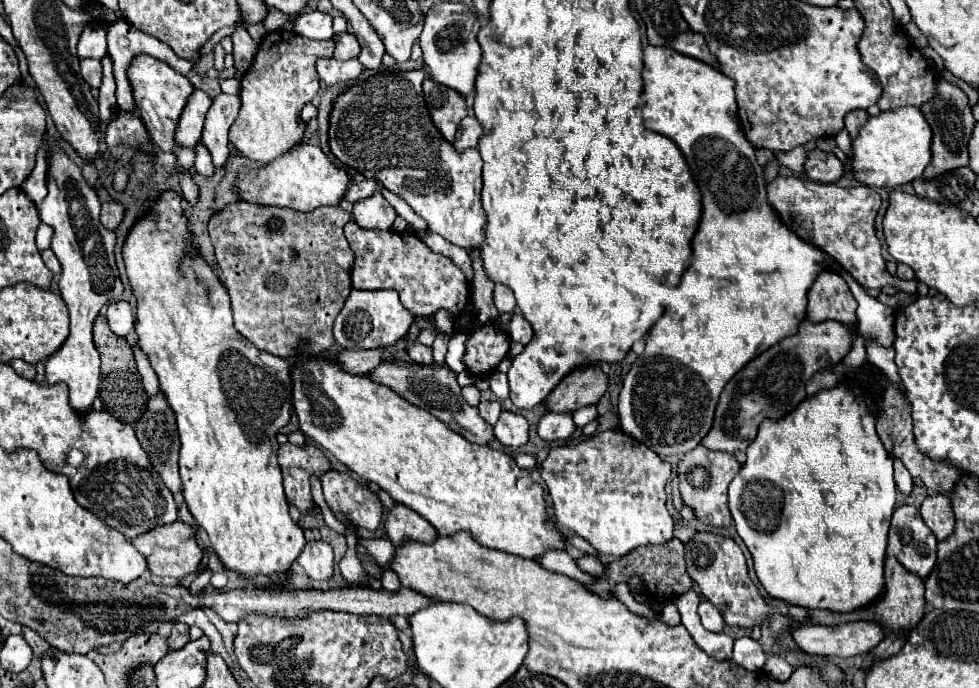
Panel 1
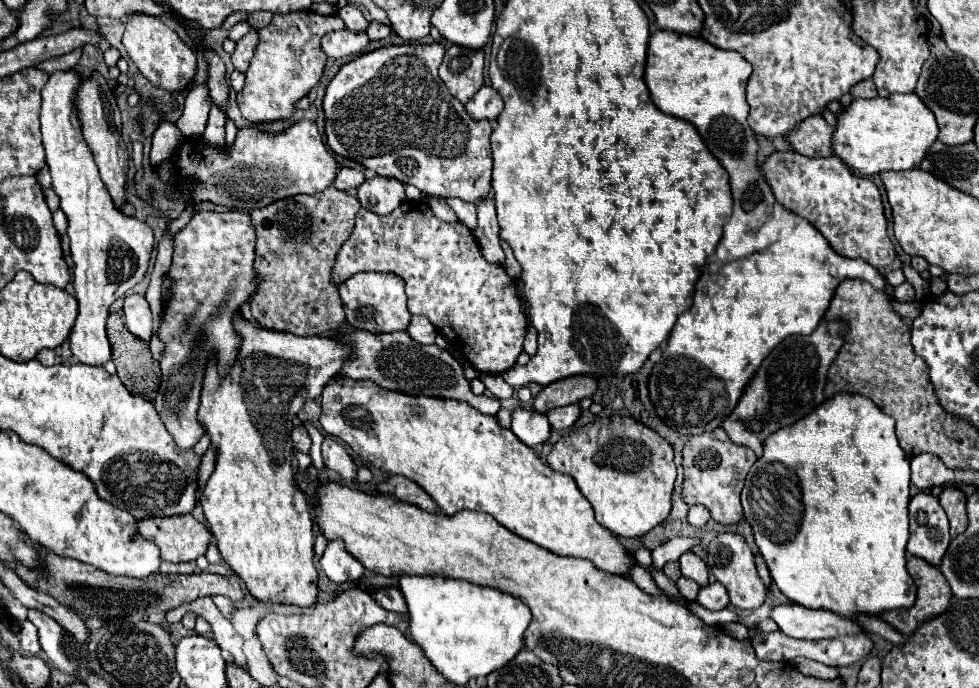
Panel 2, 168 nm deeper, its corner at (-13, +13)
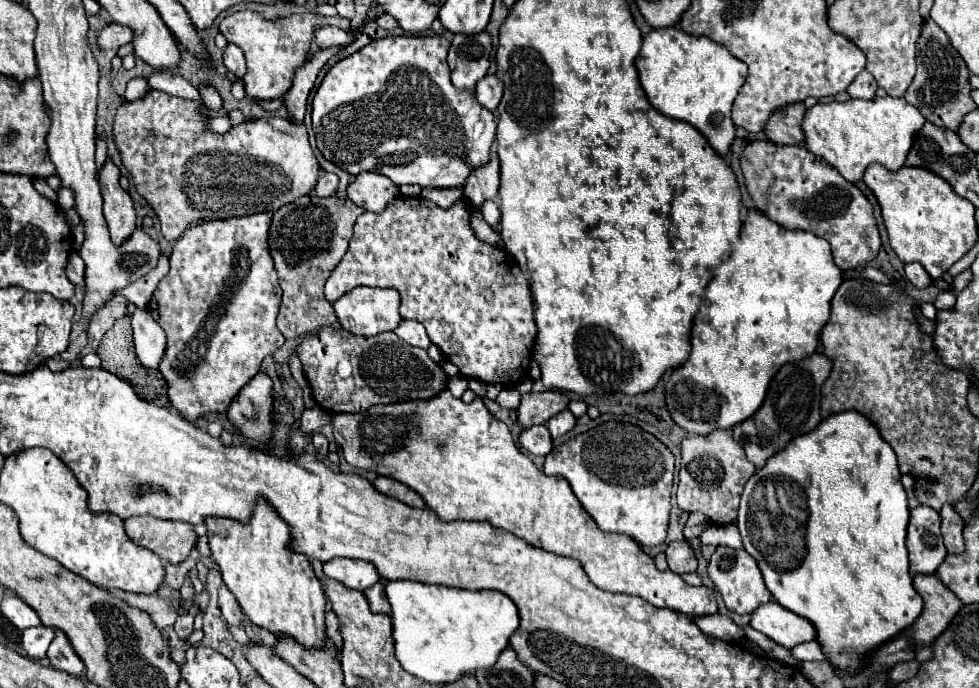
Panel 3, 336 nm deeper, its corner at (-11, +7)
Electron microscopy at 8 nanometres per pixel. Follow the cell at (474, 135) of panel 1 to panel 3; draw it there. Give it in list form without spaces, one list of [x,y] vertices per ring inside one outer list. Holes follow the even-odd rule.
[[[487,74],[481,84],[475,86],[475,94],[477,94],[477,100],[489,108],[491,112],[497,110],[499,102],[501,102],[501,96],[503,96],[503,82],[495,76],[495,74]]]

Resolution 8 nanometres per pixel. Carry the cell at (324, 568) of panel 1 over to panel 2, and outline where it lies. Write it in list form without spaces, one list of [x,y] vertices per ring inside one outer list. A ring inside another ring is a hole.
[[[343,540],[329,542],[319,564],[321,570],[337,584],[343,584],[347,580],[359,580],[363,576],[363,564],[355,560],[355,556],[347,552],[347,548],[343,548]]]

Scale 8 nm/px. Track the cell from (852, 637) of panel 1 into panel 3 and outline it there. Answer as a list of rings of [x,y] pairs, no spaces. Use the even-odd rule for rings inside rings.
[[[767,602],[765,606],[759,606],[751,614],[749,624],[785,648],[795,648],[801,642],[815,640],[813,624],[785,610],[777,602]]]

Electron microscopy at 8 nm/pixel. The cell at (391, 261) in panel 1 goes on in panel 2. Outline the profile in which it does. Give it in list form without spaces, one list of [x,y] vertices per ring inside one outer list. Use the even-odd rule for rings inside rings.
[[[405,202],[397,210],[387,216],[373,214],[369,210],[361,210],[355,220],[355,228],[351,238],[341,246],[335,262],[335,280],[345,282],[357,272],[393,272],[407,282],[407,298],[409,312],[427,316],[435,328],[447,336],[449,342],[455,342],[469,362],[481,370],[491,374],[501,374],[509,370],[517,356],[523,350],[523,338],[527,332],[527,318],[521,312],[521,298],[517,298],[517,282],[511,280],[503,266],[495,266],[483,260],[479,252],[479,244],[471,230],[461,224],[445,224],[431,214],[429,204],[425,202]]]

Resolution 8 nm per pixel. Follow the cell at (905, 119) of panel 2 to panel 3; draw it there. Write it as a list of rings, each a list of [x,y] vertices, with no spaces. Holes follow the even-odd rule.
[[[873,98],[873,100],[847,100],[815,104],[805,112],[801,130],[805,134],[805,148],[831,164],[849,182],[859,182],[865,168],[873,162],[899,170],[913,144],[913,134],[921,128],[925,118],[909,106],[903,98]]]

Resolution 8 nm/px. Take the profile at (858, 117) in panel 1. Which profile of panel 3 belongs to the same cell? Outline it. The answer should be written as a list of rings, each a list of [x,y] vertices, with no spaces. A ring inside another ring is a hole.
[[[867,70],[857,74],[857,78],[847,88],[851,98],[863,98],[863,100],[875,98],[875,90],[877,90],[877,82],[875,82],[875,78]]]

